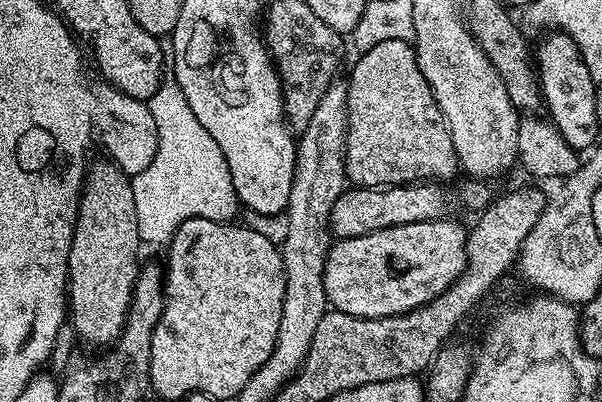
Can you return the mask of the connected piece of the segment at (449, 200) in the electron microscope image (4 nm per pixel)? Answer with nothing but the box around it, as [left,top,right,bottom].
[329,179,492,240]

